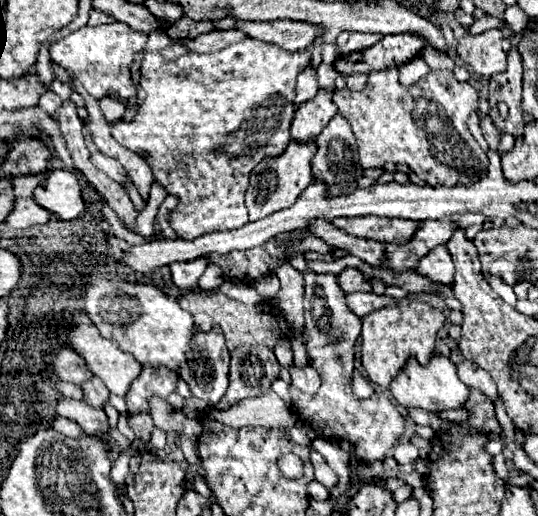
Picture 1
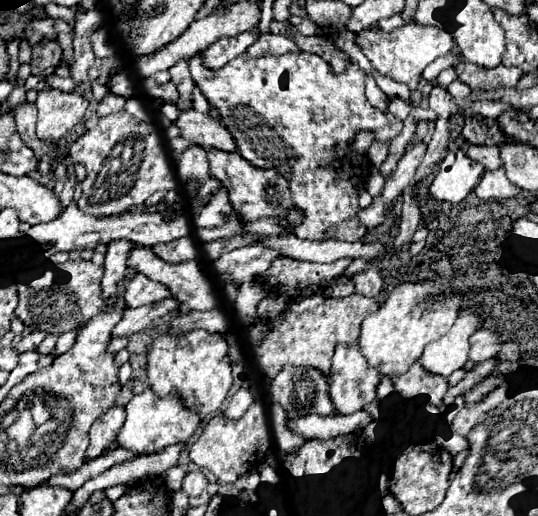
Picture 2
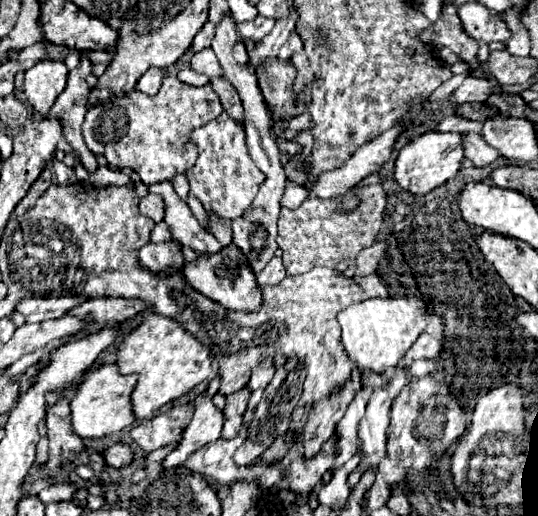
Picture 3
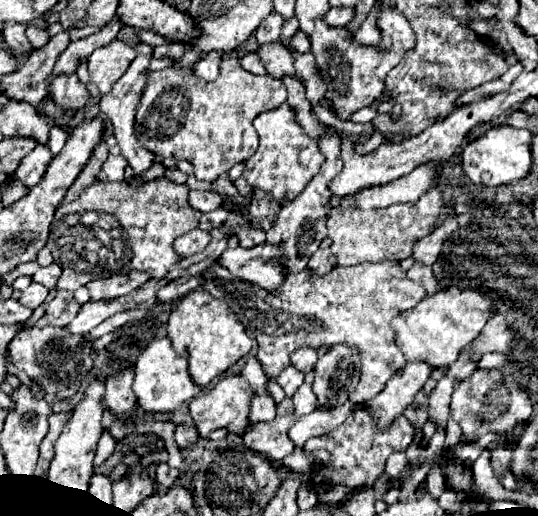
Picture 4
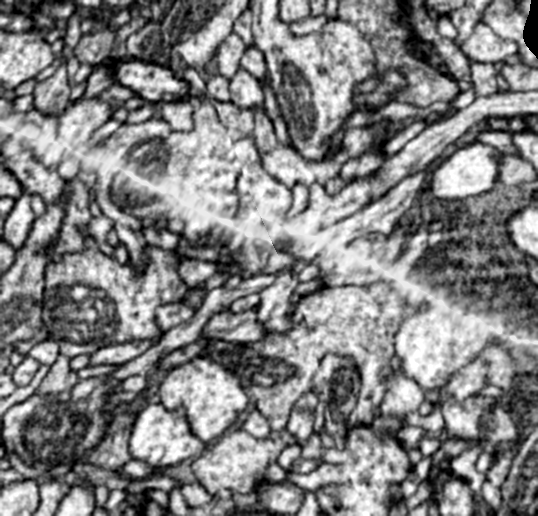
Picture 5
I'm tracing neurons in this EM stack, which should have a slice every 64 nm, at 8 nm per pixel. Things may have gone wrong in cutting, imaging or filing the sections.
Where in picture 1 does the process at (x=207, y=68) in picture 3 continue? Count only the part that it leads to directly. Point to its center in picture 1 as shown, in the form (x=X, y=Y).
(x=312, y=116)

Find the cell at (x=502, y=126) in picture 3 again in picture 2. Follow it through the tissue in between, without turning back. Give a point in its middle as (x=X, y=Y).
(x=531, y=168)

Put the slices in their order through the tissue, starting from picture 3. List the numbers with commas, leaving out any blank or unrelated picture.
3, 4, 5, 2, 1

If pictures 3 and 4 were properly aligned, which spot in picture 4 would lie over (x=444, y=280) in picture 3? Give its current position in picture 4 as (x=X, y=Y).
(x=501, y=277)

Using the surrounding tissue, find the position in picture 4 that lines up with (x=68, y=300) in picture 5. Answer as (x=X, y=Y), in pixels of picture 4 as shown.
(x=77, y=230)

